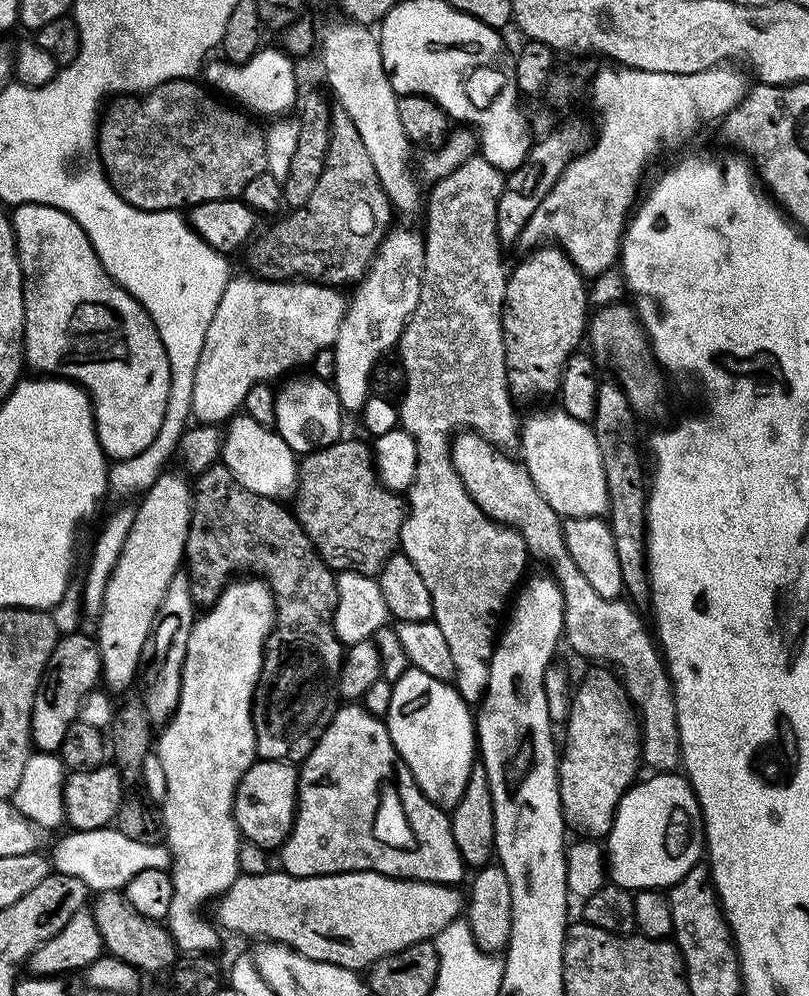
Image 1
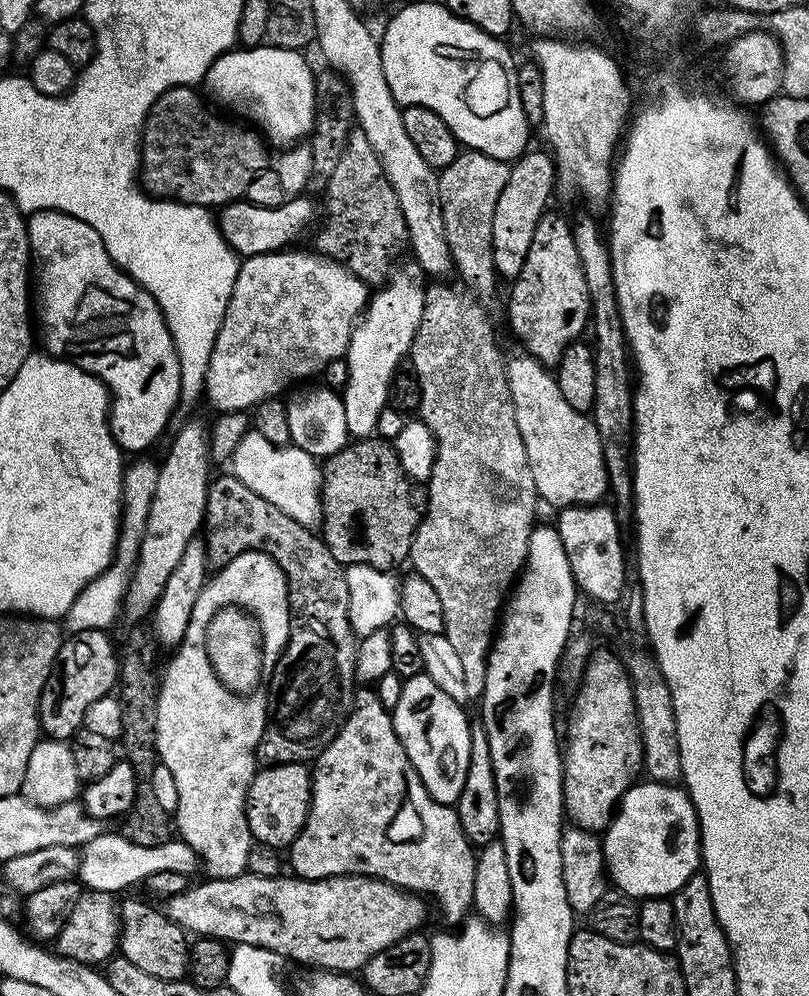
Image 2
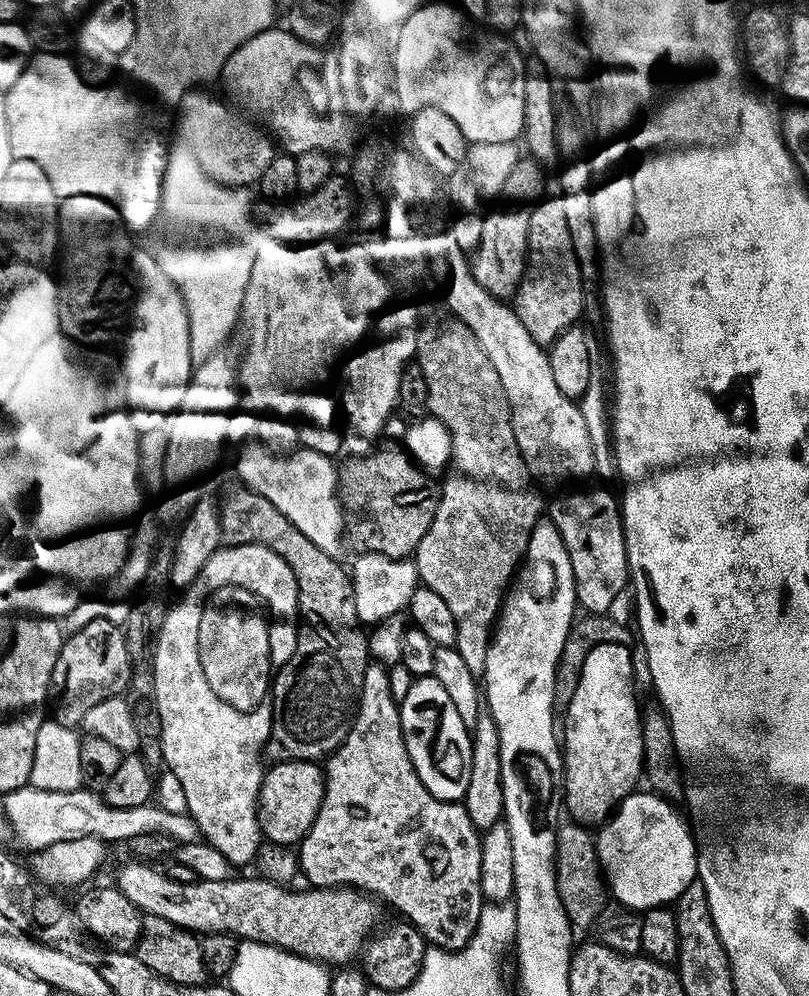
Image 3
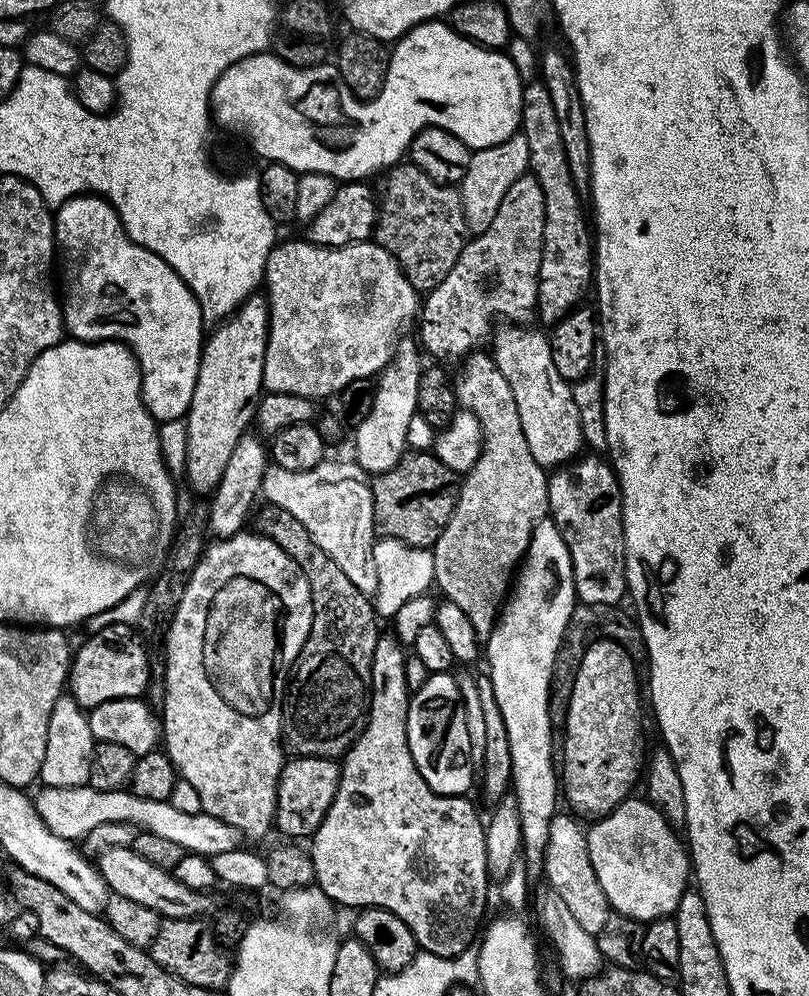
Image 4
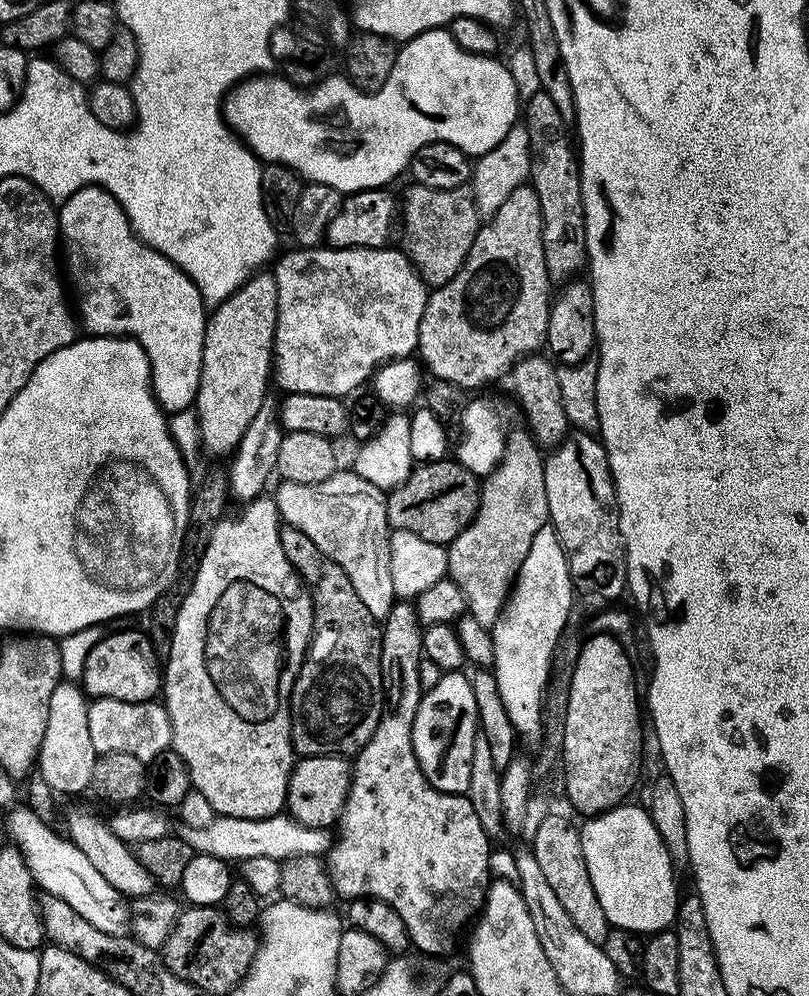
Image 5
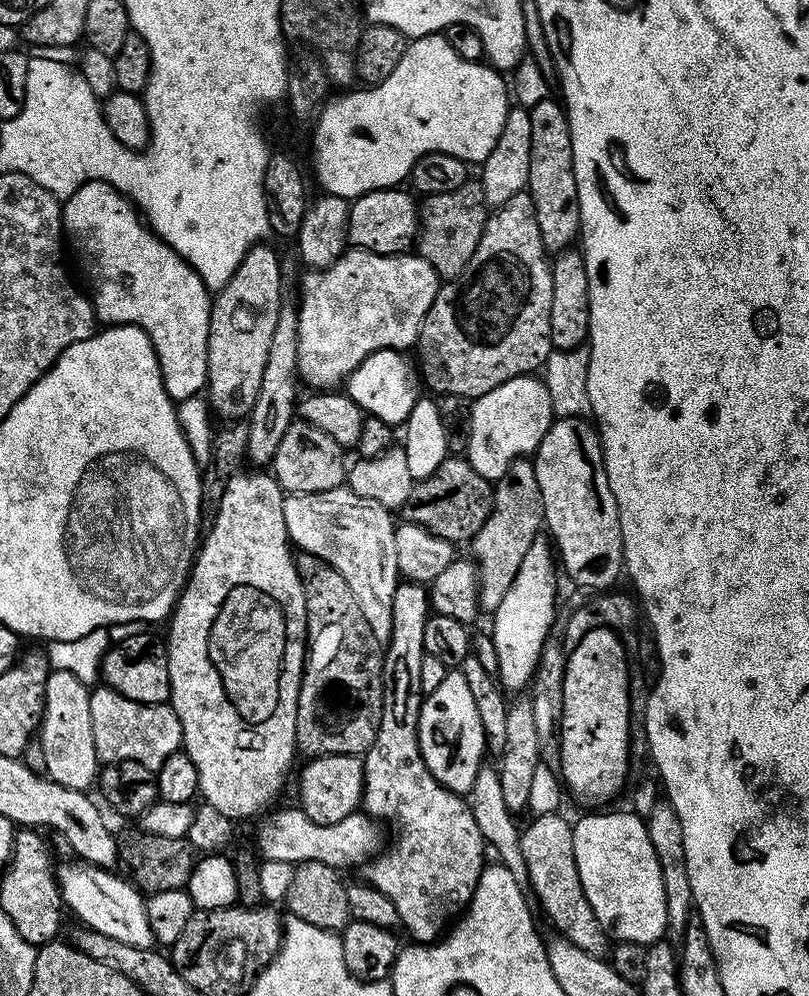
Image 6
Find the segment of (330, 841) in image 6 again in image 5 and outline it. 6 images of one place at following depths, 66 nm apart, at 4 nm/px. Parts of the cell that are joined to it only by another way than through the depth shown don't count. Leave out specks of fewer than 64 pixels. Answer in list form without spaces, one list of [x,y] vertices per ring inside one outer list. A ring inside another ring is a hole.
[[[287,814],[261,820],[217,816],[210,826],[185,827],[182,832],[182,838],[192,847],[193,853],[210,854],[225,862],[243,862],[246,858],[274,858],[283,862],[295,856],[323,857],[330,847],[328,835],[325,829],[307,828]]]

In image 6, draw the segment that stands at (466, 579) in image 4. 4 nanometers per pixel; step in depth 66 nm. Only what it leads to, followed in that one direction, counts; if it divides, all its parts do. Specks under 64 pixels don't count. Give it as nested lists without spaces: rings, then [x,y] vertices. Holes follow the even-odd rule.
[[[517,458],[512,463],[510,475],[495,485],[494,507],[490,518],[486,518],[482,530],[478,530],[478,534],[470,542],[470,548],[472,548],[470,556],[480,574],[480,607],[485,613],[495,613],[502,598],[506,598],[506,590],[510,590],[514,582],[514,574],[518,574],[518,566],[522,566],[522,558],[526,558],[526,550],[530,550],[530,546],[541,535],[543,524],[542,494],[538,490],[538,478],[534,474],[532,460]]]

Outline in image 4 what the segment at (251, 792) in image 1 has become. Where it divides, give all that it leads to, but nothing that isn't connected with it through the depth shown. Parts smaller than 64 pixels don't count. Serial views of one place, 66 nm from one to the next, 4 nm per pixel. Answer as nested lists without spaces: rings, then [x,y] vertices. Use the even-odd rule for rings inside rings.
[[[298,756],[289,759],[280,772],[280,781],[276,791],[275,831],[281,832],[284,838],[310,838],[318,830],[322,818],[326,818],[326,810],[330,810],[330,802],[334,802],[334,794],[338,794],[340,781],[340,764],[326,756]]]

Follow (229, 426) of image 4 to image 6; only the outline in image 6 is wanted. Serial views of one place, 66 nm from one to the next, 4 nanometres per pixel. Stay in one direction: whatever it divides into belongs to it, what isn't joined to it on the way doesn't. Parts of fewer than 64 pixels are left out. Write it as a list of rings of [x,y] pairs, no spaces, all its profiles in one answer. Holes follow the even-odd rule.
[[[261,242],[249,250],[246,258],[234,270],[234,278],[226,282],[212,296],[210,334],[208,335],[208,383],[206,399],[215,415],[224,422],[240,422],[251,412],[262,386],[262,370],[266,370],[266,354],[270,354],[270,341],[274,339],[274,326],[278,326],[280,306],[285,299],[284,276],[280,273],[280,256]]]

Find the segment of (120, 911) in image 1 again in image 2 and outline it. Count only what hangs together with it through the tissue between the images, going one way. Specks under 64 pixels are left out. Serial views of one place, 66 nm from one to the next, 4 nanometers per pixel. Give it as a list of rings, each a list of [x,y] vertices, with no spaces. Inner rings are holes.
[[[128,900],[122,904],[122,919],[120,922],[119,955],[125,956],[138,970],[146,970],[146,974],[154,974],[154,978],[163,980],[182,980],[189,975],[190,936],[180,925],[168,917],[167,911],[155,908],[144,900]]]

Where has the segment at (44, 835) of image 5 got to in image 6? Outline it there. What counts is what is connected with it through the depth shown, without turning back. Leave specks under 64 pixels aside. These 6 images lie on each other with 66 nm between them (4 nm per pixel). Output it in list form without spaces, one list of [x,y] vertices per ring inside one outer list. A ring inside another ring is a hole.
[[[83,862],[75,863],[64,864],[61,868],[59,865],[55,869],[55,878],[63,896],[63,907],[68,912],[72,911],[84,923],[81,925],[87,926],[93,932],[118,938],[118,942],[126,942],[130,946],[153,947],[152,927],[144,909],[145,897],[127,879],[119,880],[112,876],[116,874],[111,871],[99,872]]]

